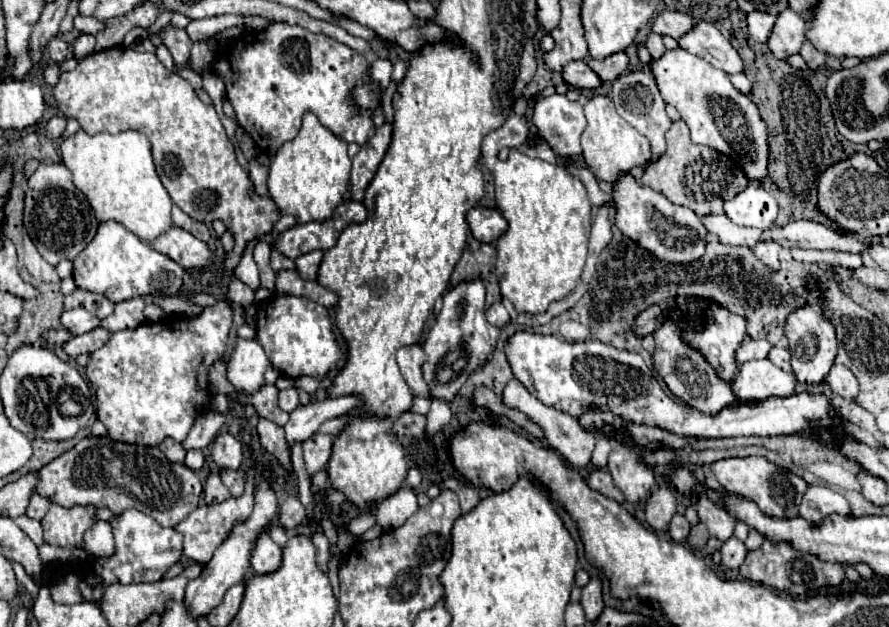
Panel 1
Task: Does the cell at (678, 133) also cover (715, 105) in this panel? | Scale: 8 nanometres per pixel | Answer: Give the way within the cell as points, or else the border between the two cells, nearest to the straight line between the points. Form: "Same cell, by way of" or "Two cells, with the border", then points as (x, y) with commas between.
Two cells, with the border (681, 120), (688, 125), (691, 140), (695, 144), (710, 146), (712, 149), (723, 153), (723, 156), (730, 156), (731, 160), (734, 160)

